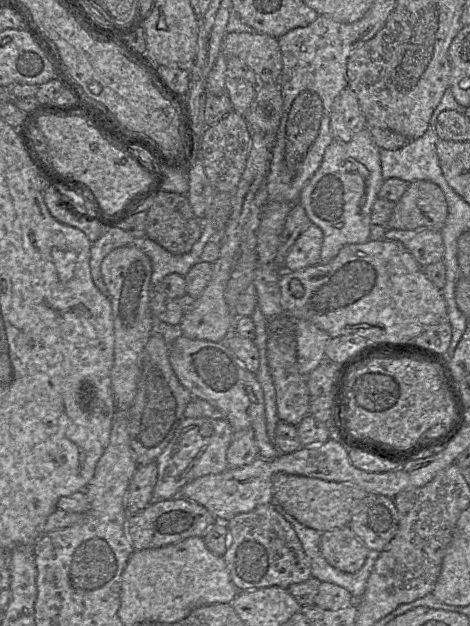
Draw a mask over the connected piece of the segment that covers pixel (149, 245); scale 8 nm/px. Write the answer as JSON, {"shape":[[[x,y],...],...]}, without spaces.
{"shape":[[[207,216],[200,221],[202,222],[201,236],[192,249],[183,255],[171,254],[148,237],[137,240],[137,246],[151,261],[152,286],[158,286],[167,275],[172,273],[185,276],[191,267],[200,262],[202,251],[211,239],[217,239],[221,248],[221,234],[217,234],[213,222],[207,219]]]}

